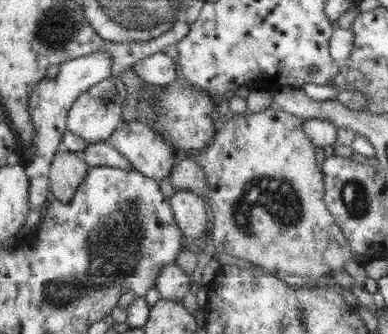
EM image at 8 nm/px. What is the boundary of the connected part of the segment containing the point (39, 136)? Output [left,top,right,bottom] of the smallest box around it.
[28,44,115,163]

